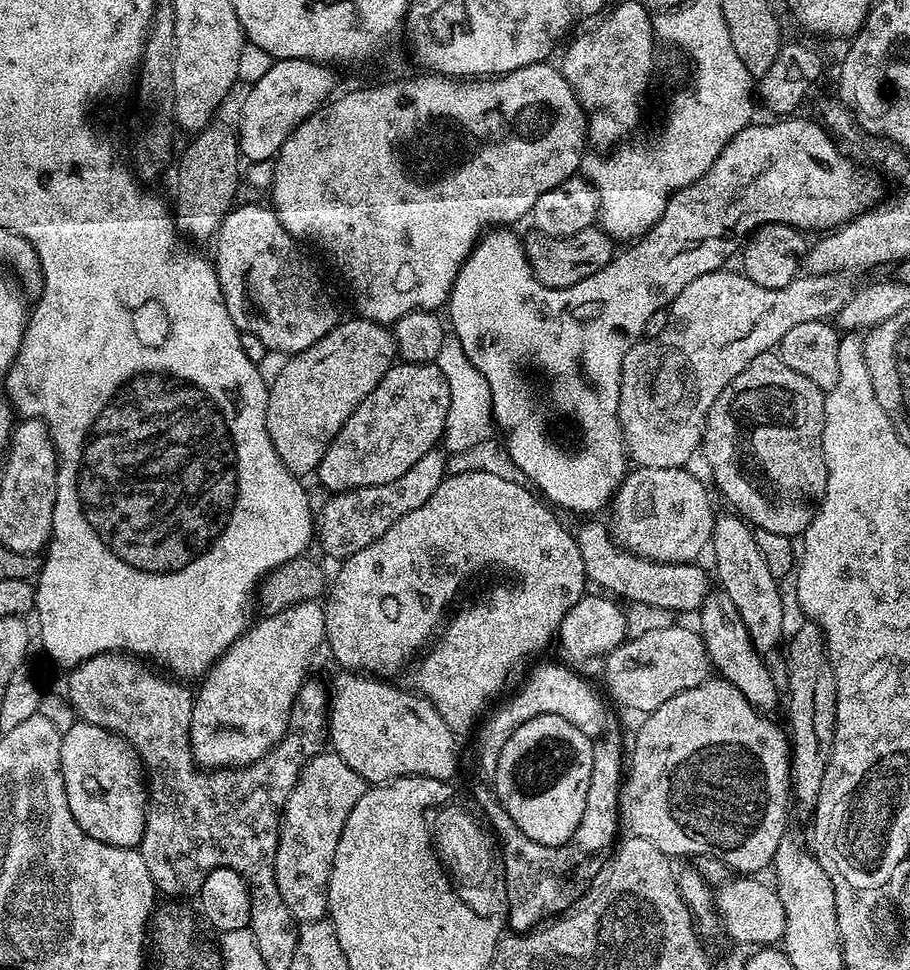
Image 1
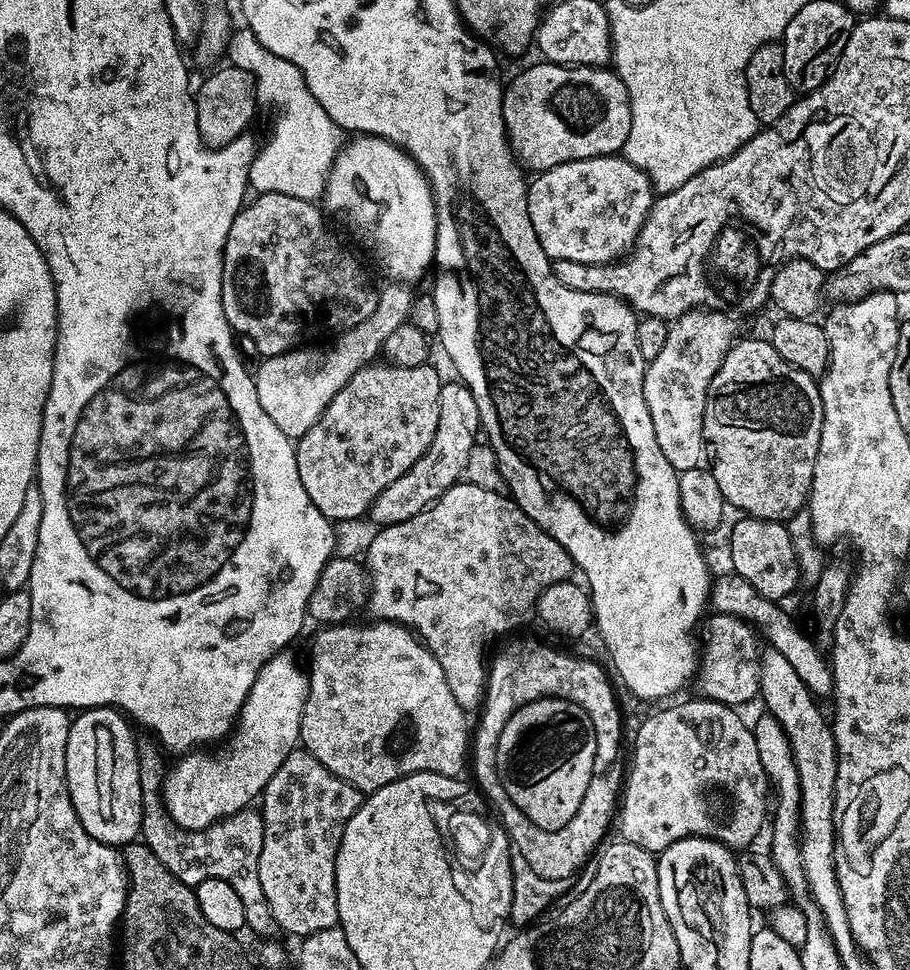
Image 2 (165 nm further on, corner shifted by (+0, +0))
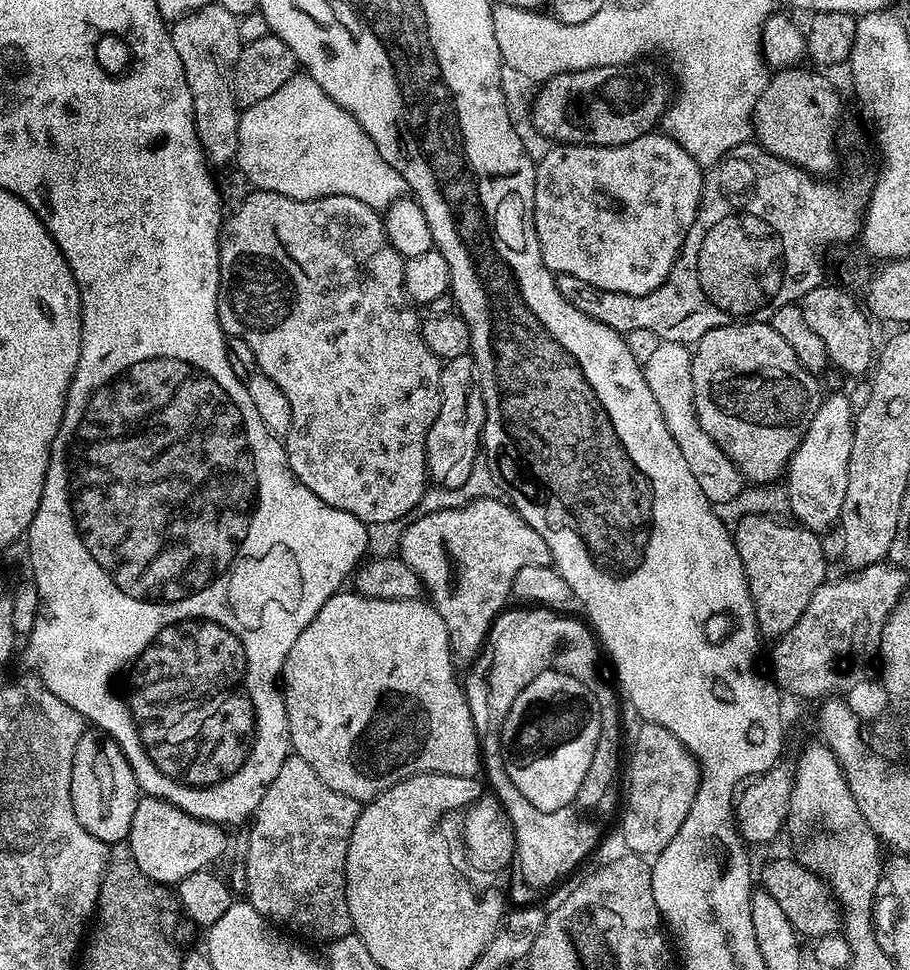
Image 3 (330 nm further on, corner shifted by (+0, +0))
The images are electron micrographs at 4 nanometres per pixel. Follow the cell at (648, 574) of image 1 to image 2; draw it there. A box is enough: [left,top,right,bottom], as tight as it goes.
[710,573,836,698]

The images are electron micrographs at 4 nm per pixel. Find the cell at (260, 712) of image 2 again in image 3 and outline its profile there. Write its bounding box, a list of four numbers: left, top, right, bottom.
[126,795,228,886]

